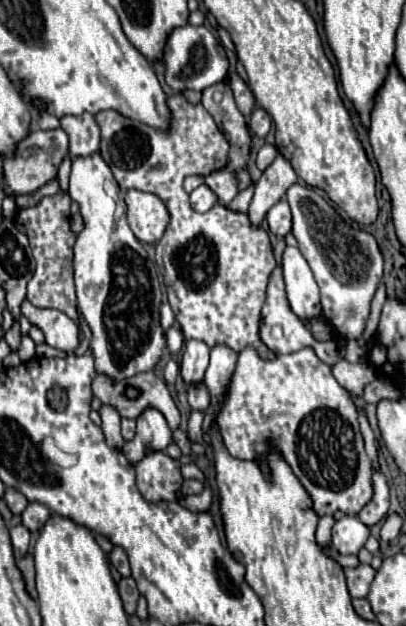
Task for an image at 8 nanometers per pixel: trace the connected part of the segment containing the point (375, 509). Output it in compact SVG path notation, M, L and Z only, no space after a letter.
M374 470L372 475L373 480L373 494L372 500L362 508L358 513L358 517L362 523L371 527L382 520L388 514L388 484L386 478L382 476L380 470Z

